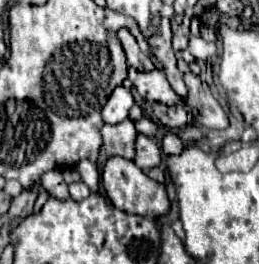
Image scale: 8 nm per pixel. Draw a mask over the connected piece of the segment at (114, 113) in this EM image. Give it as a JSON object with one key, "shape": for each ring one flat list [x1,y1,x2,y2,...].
{"shape":[[123,85,113,91,107,105,103,107,103,121,109,125,121,123,129,117,129,109,133,107,133,95]]}

